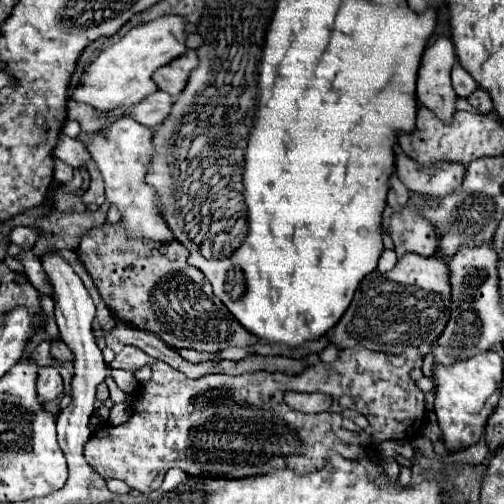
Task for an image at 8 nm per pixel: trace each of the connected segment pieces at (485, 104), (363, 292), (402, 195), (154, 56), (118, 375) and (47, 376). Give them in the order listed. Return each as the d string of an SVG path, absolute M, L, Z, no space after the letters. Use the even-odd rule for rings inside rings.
M478 87L478 89L468 97L468 101L470 101L478 111L482 111L482 113L490 113L490 111L494 109L494 103L492 103L488 91L482 89L482 87Z
M406 253L398 259L392 271L388 273L374 271L362 279L348 311L342 315L342 319L336 325L332 343L336 343L340 349L364 345L374 351L402 353L410 345L420 345L422 341L432 343L434 337L438 337L444 331L448 317L450 317L450 283L448 283L448 269L444 265L444 259Z
M396 173L390 175L390 191L388 191L388 205L392 209L400 209L410 197L410 191L406 189L406 185L402 185L402 181L398 179Z
M164 15L130 29L118 43L104 49L82 73L72 99L88 103L98 111L108 111L120 105L136 105L150 93L158 91L158 85L152 81L152 73L188 51L186 37L186 19L182 15Z
M114 369L109 371L109 375L112 375L116 384L126 394L131 393L137 387L138 381L129 371Z
M48 365L42 367L38 373L38 395L42 401L52 401L62 393L62 377L58 373L58 367Z

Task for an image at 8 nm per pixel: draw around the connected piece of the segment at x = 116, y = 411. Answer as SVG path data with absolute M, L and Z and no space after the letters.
M127 403L115 404L110 410L108 423L111 425L120 425L128 420L129 408Z

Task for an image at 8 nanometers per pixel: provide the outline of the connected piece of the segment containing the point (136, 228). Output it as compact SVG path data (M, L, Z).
M124 115L116 119L108 129L100 129L94 133L80 133L76 139L86 145L92 161L102 173L106 185L106 203L120 211L120 223L124 225L126 235L130 239L148 239L150 243L168 245L170 241L176 239L158 205L160 195L152 185L144 181L146 173L152 169L152 157L156 151L152 143L154 133L156 133L154 129L138 125L138 121Z

